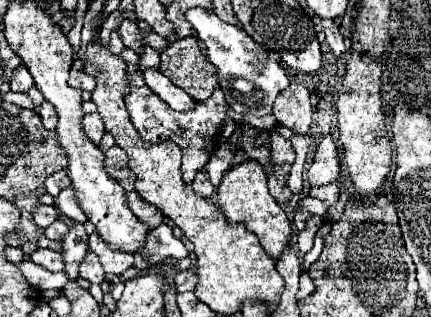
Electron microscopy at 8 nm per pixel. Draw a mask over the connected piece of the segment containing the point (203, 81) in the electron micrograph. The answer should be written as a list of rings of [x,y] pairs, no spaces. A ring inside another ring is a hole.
[[[194,37],[172,41],[162,53],[162,63],[158,71],[166,75],[174,85],[182,87],[194,99],[208,99],[216,87],[214,67],[198,51]]]

